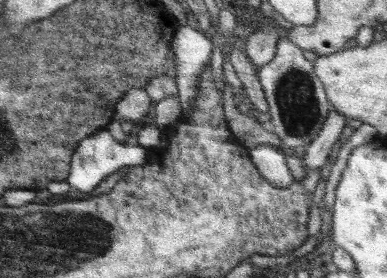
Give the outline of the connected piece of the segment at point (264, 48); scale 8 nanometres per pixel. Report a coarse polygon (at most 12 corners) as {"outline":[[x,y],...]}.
{"outline":[[261,17],[260,31],[244,38],[258,69],[275,56],[282,29]]}

